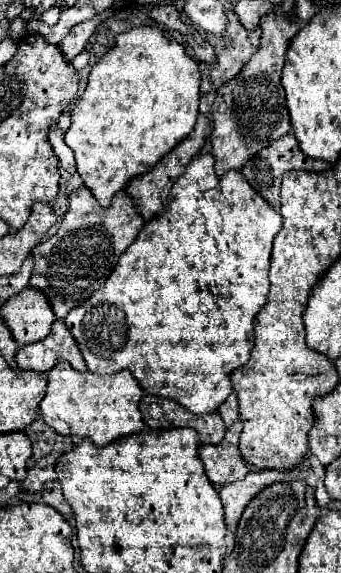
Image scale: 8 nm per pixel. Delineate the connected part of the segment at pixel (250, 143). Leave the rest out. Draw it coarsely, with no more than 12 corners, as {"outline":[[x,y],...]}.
{"outline":[[295,21],[217,91],[217,177],[291,131],[281,71]]}

